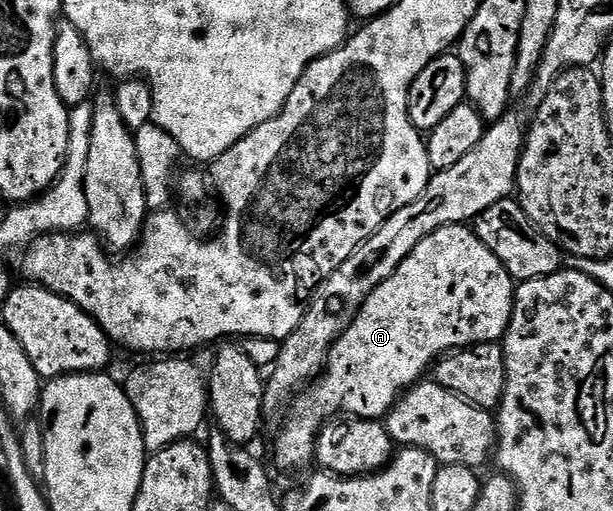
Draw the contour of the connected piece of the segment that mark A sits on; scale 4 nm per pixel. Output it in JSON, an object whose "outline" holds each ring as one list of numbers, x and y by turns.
{"outline":[[468,225,444,226,431,232,431,236,424,238,409,253,407,260,403,260,403,264,367,296,355,320,351,320,339,340,329,348,324,370,288,403,289,415,273,442,273,458,278,468,297,470,312,458,314,461,317,433,326,422,338,416,384,419,402,394,426,377,425,369,428,366,430,369,437,359,480,342,501,342,511,320,514,293,515,280,507,268,499,264,491,248,487,248]]}

